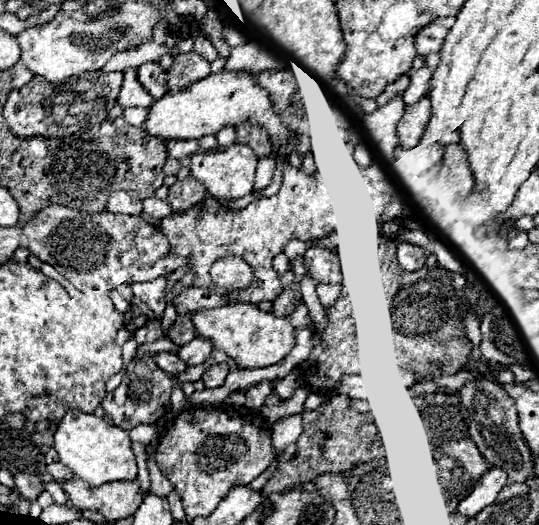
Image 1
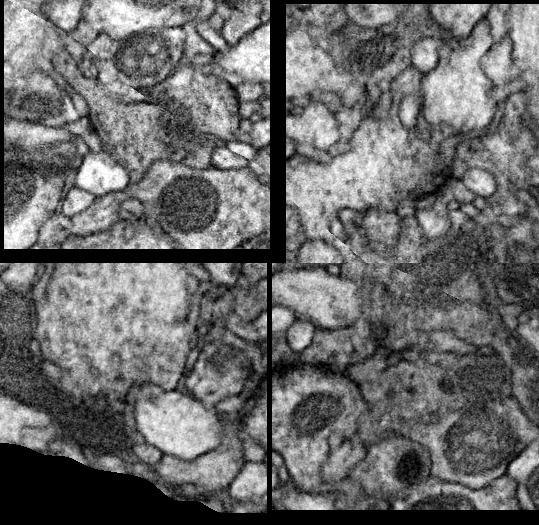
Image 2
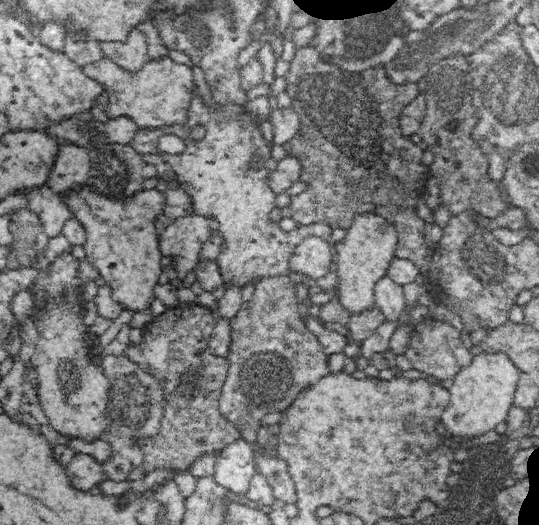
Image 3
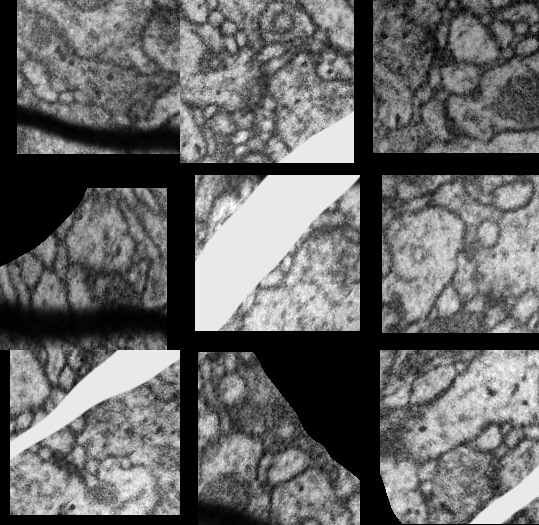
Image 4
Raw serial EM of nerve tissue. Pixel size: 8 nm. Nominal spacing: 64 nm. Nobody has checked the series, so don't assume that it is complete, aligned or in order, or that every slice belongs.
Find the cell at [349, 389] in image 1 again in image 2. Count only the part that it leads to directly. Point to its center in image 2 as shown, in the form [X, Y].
[442, 342]

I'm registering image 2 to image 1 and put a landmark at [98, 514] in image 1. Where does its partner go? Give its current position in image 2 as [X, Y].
[191, 489]

